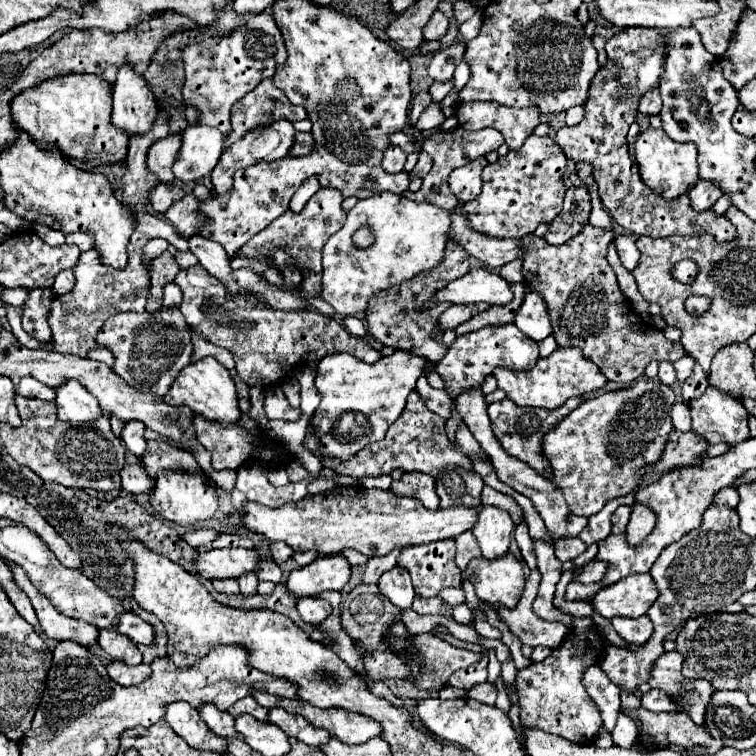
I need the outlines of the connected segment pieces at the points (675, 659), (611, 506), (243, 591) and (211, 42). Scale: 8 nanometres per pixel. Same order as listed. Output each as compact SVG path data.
M678 651L662 653L650 671L650 687L664 689L694 723L704 723L704 713L712 697L712 685L704 679L686 679L682 675L682 655Z
M626 495L626 497L616 497L616 499L610 499L600 513L592 515L588 519L588 525L580 531L580 539L586 543L586 545L592 545L592 543L600 543L604 541L608 535L610 535L610 527L612 527L612 513L620 507L620 505L630 505L634 503L634 495Z
M244 575L244 577L240 577L240 595L244 595L244 597L252 597L252 595L256 595L256 585L258 585L258 577L256 575Z
M270 11L248 15L246 25L234 31L230 37L216 39L210 37L204 43L190 45L182 51L182 61L186 69L186 83L182 89L184 101L200 111L198 123L208 123L220 129L222 135L232 131L230 109L232 105L250 93L262 79L274 75L276 67L284 63L286 47L280 29Z

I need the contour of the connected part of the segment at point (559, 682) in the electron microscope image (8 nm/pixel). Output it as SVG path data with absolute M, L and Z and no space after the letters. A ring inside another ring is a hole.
M574 617L572 627L560 647L556 647L542 663L534 663L516 677L520 697L520 721L524 727L536 727L546 733L556 733L572 743L594 743L602 729L600 709L582 685L582 675L590 665L604 657L604 639L600 637L590 617Z

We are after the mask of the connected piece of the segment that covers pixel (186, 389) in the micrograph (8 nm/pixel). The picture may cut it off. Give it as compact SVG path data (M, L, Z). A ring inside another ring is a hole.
M206 357L202 361L192 363L190 367L184 367L176 379L176 383L170 387L170 391L164 397L164 403L180 407L186 405L194 415L202 415L204 419L218 423L218 425L230 425L240 419L240 407L238 407L238 395L234 381L224 367L214 357Z

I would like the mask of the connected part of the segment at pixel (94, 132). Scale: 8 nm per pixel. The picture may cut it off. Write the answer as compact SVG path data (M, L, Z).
M64 75L44 81L12 101L12 117L40 147L60 147L66 159L100 159L94 165L122 163L128 153L128 135L112 125L112 85L96 75Z

